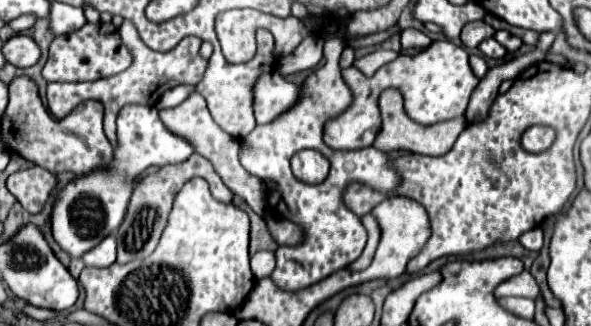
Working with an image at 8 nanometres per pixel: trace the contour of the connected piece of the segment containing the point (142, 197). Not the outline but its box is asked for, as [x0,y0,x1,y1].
[116,155,232,263]

